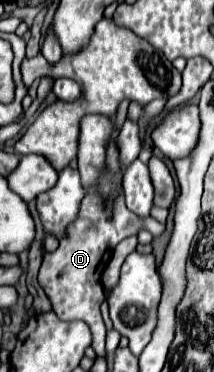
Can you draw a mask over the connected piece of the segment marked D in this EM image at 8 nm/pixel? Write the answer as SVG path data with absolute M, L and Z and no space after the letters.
M120 188L120 198L116 198L116 206L112 206L112 214L104 210L104 198L96 198L96 194L88 194L80 204L80 214L72 226L68 226L66 236L60 240L60 246L54 252L46 252L38 282L44 288L46 296L52 302L52 310L58 314L60 320L84 320L92 330L92 348L98 356L104 356L104 338L106 328L100 314L100 304L104 302L104 288L102 288L102 272L112 258L112 250L116 244L140 228L148 230L148 218L138 218L130 212L124 204L124 192Z

